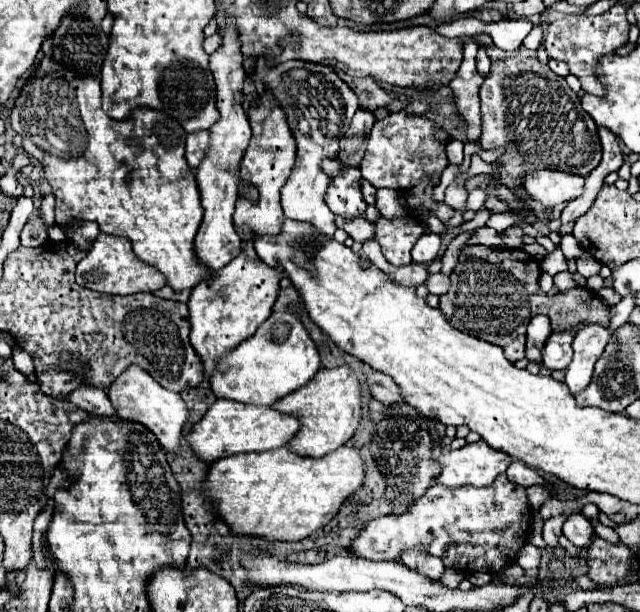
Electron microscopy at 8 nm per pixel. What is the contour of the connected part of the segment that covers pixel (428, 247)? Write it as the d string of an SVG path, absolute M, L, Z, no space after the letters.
M422 234L412 248L412 262L430 264L436 260L442 246L442 234Z

